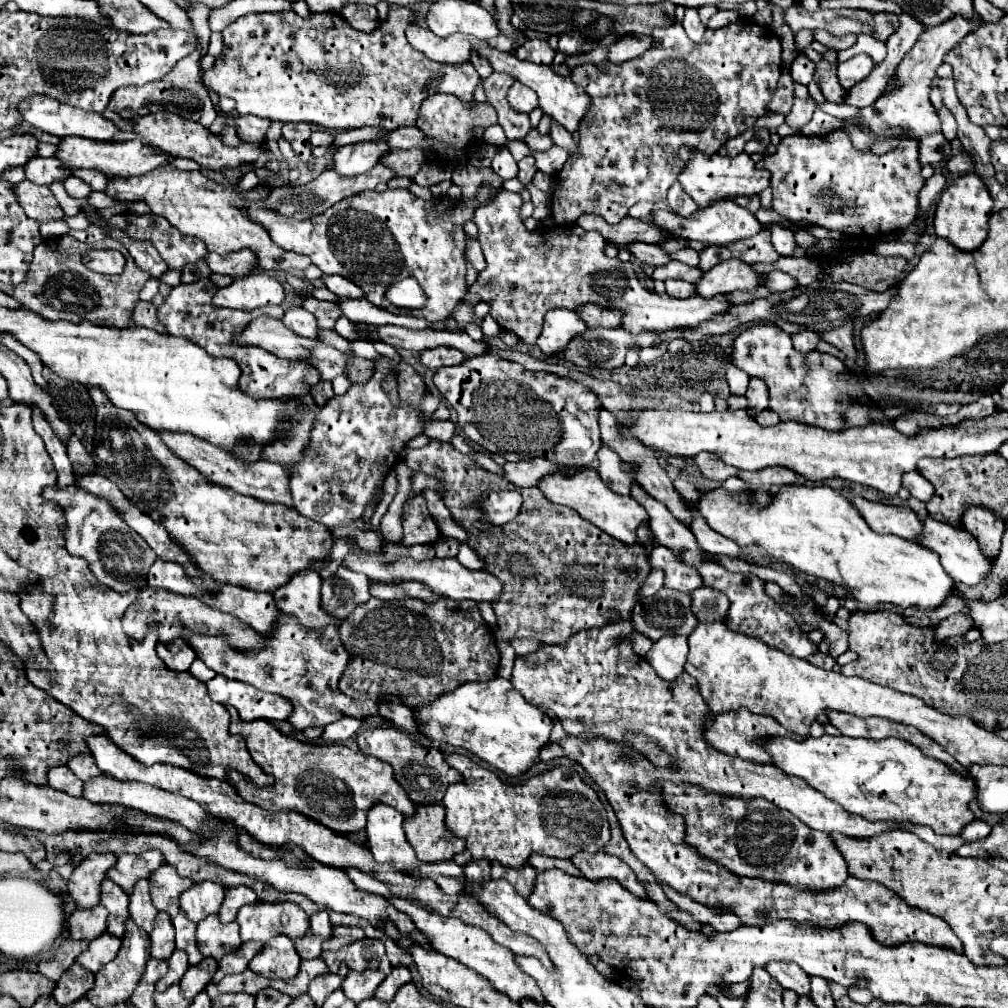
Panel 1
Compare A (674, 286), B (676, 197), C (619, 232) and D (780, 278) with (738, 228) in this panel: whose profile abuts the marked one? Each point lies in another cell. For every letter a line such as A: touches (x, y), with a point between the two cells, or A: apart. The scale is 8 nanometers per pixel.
A: apart
B: touches (681, 214)
C: touches (660, 228)
D: apart

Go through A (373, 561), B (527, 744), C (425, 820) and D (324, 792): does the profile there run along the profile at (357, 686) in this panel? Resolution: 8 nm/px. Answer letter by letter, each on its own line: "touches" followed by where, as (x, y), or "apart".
A: touches (461, 601)
B: touches (455, 690)
C: apart
D: apart

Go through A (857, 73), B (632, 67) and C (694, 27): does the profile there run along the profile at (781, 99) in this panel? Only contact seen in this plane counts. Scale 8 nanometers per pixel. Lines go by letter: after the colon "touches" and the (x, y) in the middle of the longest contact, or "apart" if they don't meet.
A: apart
B: touches (773, 92)
C: apart

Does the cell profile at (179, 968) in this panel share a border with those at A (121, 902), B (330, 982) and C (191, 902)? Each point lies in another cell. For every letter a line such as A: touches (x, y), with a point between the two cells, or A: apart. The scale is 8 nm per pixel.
A: apart
B: apart
C: apart

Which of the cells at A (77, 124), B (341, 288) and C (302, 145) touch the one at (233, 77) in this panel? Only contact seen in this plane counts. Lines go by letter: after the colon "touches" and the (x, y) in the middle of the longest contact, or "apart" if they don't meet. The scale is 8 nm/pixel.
A: apart
B: apart
C: touches (297, 122)

